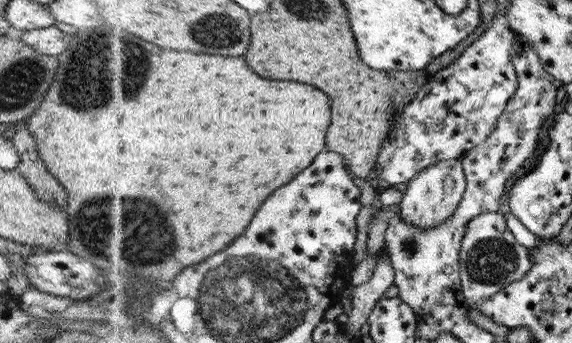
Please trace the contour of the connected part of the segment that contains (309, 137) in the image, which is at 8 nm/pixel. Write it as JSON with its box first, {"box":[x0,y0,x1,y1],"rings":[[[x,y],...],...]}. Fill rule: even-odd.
{"box":[27,28,332,283],"rings":[[[96,28],[96,30],[84,30],[80,32],[78,36],[74,36],[74,40],[69,44],[70,48],[63,52],[60,55],[60,64],[58,64],[58,72],[56,72],[56,78],[50,86],[50,90],[46,92],[40,108],[30,116],[30,120],[27,120],[28,126],[27,130],[34,137],[38,153],[40,158],[43,158],[44,165],[46,169],[56,178],[56,181],[60,183],[64,189],[66,189],[68,198],[67,198],[67,208],[65,211],[68,215],[68,232],[70,235],[70,246],[69,251],[73,254],[78,254],[82,258],[89,260],[92,264],[95,264],[99,269],[106,271],[114,270],[124,270],[125,272],[133,272],[133,274],[139,274],[139,276],[147,276],[151,280],[162,280],[167,283],[173,282],[179,274],[182,274],[188,267],[206,262],[210,256],[214,256],[216,252],[222,252],[226,250],[238,236],[243,237],[244,232],[248,230],[248,227],[251,225],[251,222],[256,218],[258,210],[264,206],[264,202],[270,198],[270,194],[274,194],[278,188],[282,186],[287,186],[290,182],[294,181],[294,178],[298,174],[302,174],[308,166],[314,164],[316,156],[322,154],[326,150],[326,136],[328,136],[328,130],[332,126],[332,100],[326,92],[322,92],[320,88],[316,86],[308,86],[304,82],[280,82],[280,80],[264,80],[262,76],[258,76],[250,64],[246,62],[246,58],[228,58],[228,56],[212,56],[212,54],[178,54],[174,50],[164,50],[152,42],[146,42],[126,30],[104,30],[104,28]]]}

